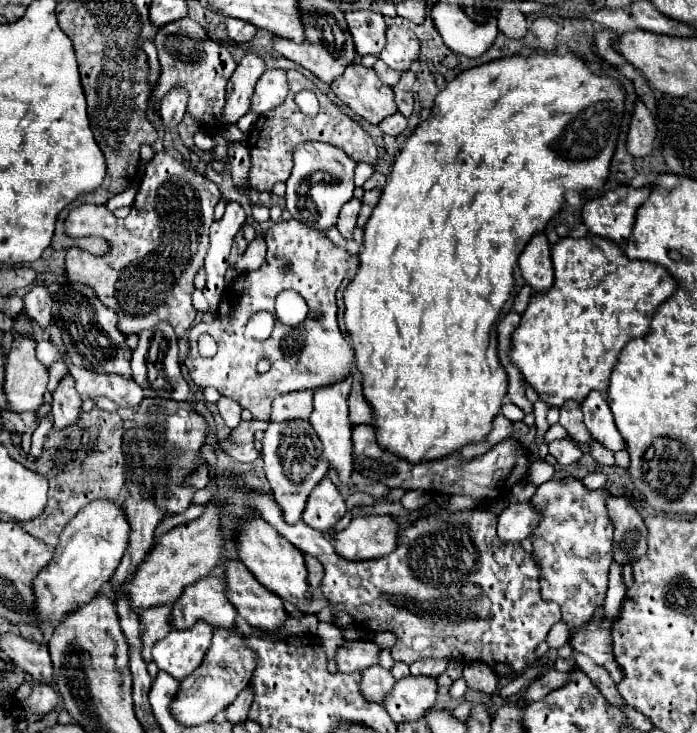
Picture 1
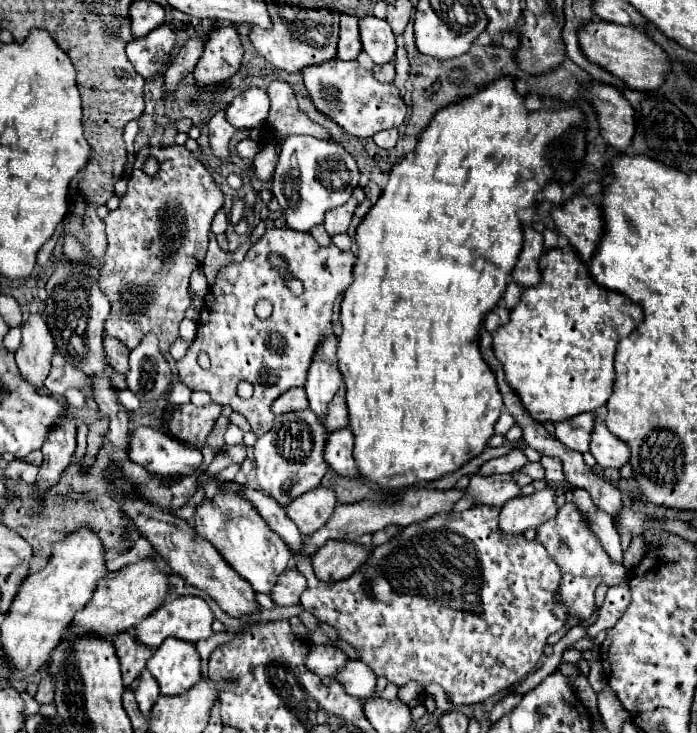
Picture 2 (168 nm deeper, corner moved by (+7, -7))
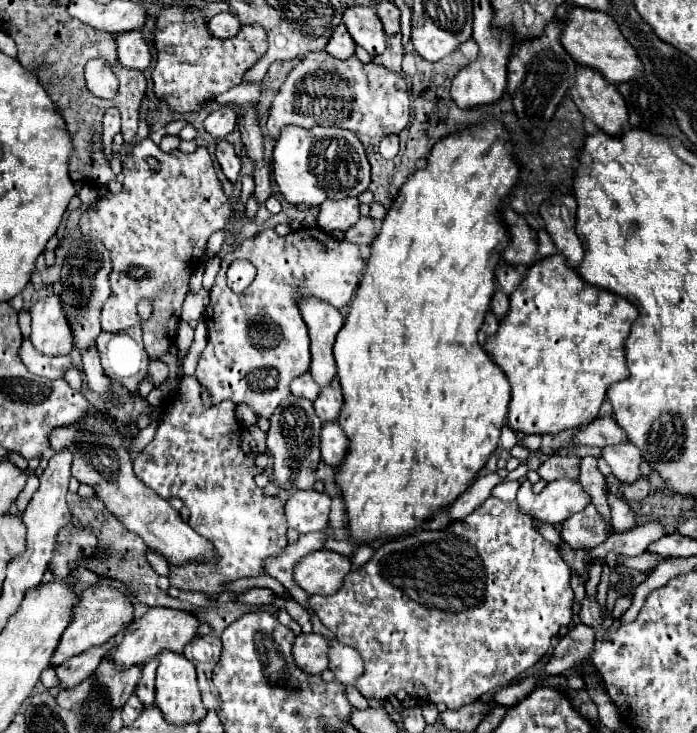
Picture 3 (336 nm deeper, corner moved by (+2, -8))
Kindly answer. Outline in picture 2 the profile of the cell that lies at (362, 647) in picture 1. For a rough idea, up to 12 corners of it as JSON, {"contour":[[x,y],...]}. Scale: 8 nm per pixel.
{"contour":[[312,645],[306,667],[332,679],[348,663],[334,645]]}

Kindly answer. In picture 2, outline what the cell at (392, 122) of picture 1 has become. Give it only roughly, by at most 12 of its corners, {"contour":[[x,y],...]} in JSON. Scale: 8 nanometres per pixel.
{"contour":[[384,129],[374,137],[382,149],[392,149],[398,141],[398,129]]}

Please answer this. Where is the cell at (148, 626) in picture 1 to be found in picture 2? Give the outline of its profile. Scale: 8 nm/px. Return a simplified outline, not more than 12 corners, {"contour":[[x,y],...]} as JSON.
{"contour":[[128,631],[112,637],[124,685],[144,671],[152,649]]}

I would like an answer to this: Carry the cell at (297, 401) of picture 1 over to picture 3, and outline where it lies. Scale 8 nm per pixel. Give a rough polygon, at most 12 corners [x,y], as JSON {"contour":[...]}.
{"contour":[[309,372],[291,384],[293,396],[311,402],[319,396],[317,382]]}

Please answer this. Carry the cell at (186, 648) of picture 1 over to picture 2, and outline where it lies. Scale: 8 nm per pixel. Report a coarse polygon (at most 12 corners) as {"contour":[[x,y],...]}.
{"contour":[[168,637],[148,659],[162,695],[200,679],[192,643]]}

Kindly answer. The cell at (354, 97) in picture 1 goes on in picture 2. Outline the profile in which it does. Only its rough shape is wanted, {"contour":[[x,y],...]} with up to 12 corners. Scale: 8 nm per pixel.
{"contour":[[358,61],[302,71],[318,111],[354,137],[400,127],[406,105]]}

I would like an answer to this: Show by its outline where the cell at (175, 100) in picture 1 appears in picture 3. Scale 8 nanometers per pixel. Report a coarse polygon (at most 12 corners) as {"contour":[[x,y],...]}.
{"contour":[[221,12],[209,20],[209,32],[231,38],[241,30],[235,12]]}

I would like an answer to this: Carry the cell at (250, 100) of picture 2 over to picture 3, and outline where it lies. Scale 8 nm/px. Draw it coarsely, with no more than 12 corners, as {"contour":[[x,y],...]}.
{"contour":[[229,106],[203,120],[211,138],[221,140],[235,130],[237,110]]}

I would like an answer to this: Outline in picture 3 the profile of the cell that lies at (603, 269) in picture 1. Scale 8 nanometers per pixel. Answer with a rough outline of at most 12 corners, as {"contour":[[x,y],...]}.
{"contour":[[539,258],[483,350],[509,428],[595,420],[639,314]]}

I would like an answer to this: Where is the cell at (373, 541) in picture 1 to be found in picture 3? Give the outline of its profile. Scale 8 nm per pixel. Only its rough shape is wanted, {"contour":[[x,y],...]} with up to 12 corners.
{"contour":[[317,550],[293,568],[307,594],[331,596],[341,588],[351,562]]}

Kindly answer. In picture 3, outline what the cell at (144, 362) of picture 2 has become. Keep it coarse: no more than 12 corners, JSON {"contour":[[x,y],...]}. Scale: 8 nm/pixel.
{"contour":[[151,360],[147,380],[165,382],[169,370],[161,360]]}

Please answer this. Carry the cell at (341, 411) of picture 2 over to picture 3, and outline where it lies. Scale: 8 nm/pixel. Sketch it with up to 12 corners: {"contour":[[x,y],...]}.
{"contour":[[337,378],[313,406],[321,422],[335,422],[343,408]]}

